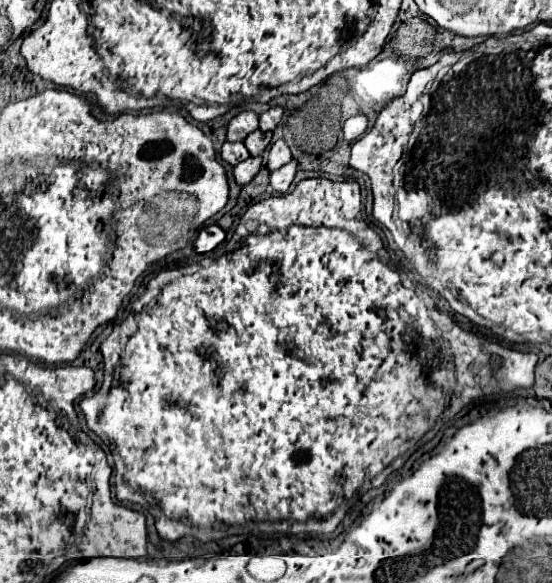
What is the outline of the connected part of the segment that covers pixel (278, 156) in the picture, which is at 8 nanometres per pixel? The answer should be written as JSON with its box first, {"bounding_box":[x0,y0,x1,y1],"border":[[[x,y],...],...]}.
{"bounding_box":[267,139,293,169],"border":[[[283,139],[275,141],[275,143],[271,145],[271,151],[269,151],[267,167],[269,167],[269,169],[279,169],[279,167],[283,167],[283,165],[289,163],[289,161],[293,161],[293,153],[291,153],[289,145],[287,145]]]}

